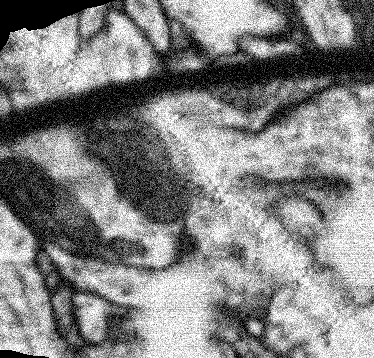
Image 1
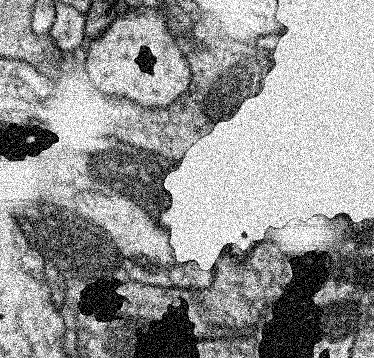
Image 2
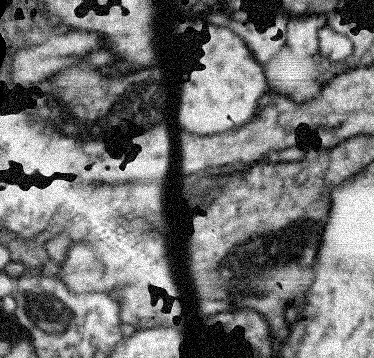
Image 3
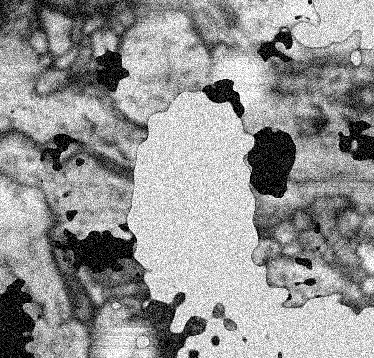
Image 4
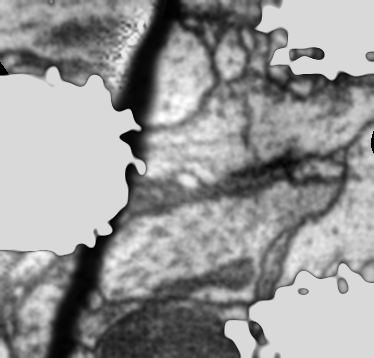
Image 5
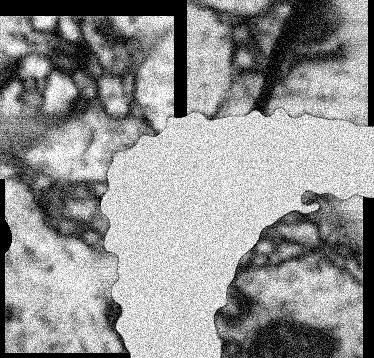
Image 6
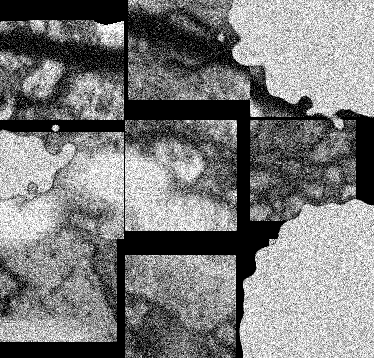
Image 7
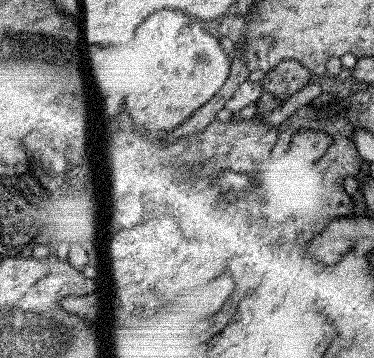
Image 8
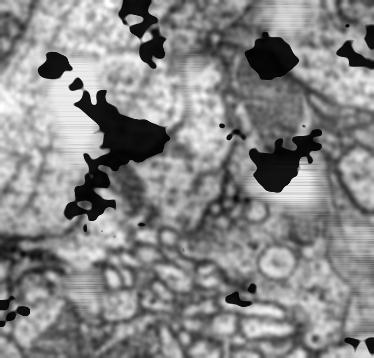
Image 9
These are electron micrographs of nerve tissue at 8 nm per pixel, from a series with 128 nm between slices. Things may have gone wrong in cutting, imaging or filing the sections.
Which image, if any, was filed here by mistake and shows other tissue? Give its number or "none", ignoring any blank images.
9

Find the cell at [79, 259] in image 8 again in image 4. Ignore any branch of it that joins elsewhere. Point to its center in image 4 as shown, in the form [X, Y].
[312, 239]

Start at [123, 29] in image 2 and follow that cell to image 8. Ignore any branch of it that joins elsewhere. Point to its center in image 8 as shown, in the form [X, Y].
[176, 71]

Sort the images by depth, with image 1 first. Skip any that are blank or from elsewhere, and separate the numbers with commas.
1, 2, 3, 4, 5, 6, 7, 8

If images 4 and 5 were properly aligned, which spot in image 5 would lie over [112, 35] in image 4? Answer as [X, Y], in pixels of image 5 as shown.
[223, 38]

